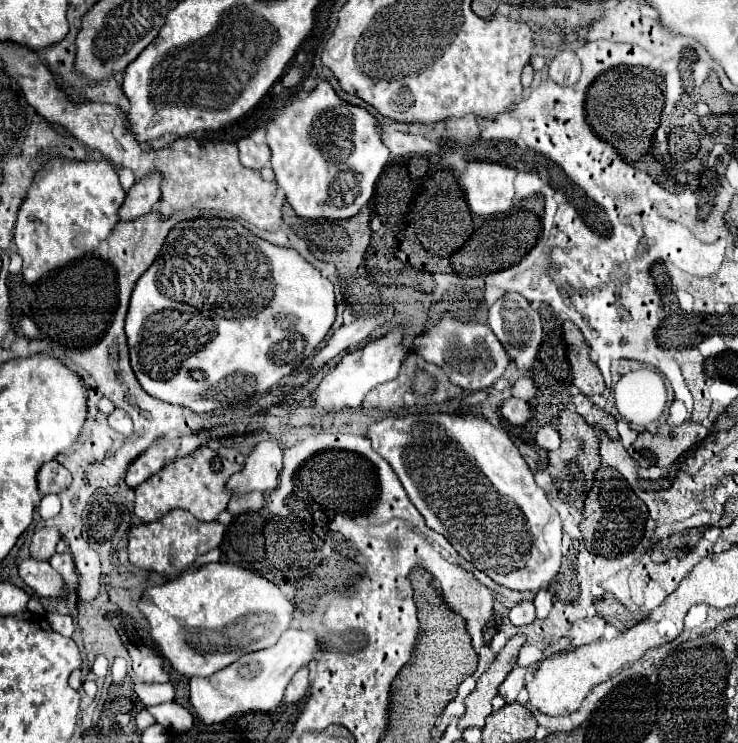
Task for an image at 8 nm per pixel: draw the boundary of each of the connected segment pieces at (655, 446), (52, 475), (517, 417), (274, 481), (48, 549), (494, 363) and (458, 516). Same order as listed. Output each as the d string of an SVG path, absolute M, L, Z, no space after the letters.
M683 423L677 427L663 425L657 433L639 433L637 441L629 447L629 455L641 467L669 467L681 453L701 443L709 431L701 423Z
M47 461L37 475L39 483L39 493L49 495L49 493L61 493L71 485L71 473L59 465L57 461Z
M511 397L511 399L507 399L503 403L501 415L513 425L523 425L529 419L529 405L525 401L521 401L521 399Z
M263 439L251 449L243 469L237 471L227 481L225 487L227 491L231 491L233 497L259 491L264 493L267 499L279 485L279 471L281 471L281 447L275 439Z
M41 527L33 539L31 539L31 557L37 559L37 561L47 561L55 555L55 547L59 543L61 535L57 529L53 527Z
M445 315L445 319L441 319L441 323L433 327L433 331L429 331L429 335L417 337L413 341L413 349L417 349L419 355L423 355L427 361L441 365L447 377L465 391L487 389L503 377L507 365L511 363L507 351L501 347L501 341L487 325L461 323L451 315Z
M417 413L417 415L405 415L405 417L393 417L393 415L385 415L381 417L379 421L375 421L369 431L367 431L367 437L371 439L373 443L373 449L391 463L393 471L397 473L399 481L403 483L411 503L419 509L419 513L425 517L427 521L427 527L435 529L437 533L445 535L447 541L457 549L457 553L467 559L469 563L473 563L479 571L483 571L487 577L491 577L495 583L507 587L507 589L513 589L513 591L533 591L537 593L539 589L545 589L553 577L557 575L559 567L561 567L561 535L563 535L563 529L561 529L561 519L557 515L557 511L551 507L549 499L545 497L545 491L541 487L535 485L533 481L533 473L527 465L527 461L521 457L519 449L513 445L513 441L509 439L507 433L495 429L487 419L483 419L481 415L445 415L445 413Z

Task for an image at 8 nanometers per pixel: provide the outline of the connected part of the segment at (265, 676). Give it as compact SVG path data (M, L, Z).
M287 629L269 649L243 655L237 659L237 663L231 663L229 667L217 671L217 675L191 677L191 705L205 725L223 723L237 713L271 711L281 703L285 687L289 685L297 667L303 667L313 659L313 651L317 651L317 639L313 631Z

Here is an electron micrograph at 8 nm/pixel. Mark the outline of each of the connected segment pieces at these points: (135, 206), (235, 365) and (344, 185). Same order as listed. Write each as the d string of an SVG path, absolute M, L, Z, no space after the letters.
M157 173L149 175L149 179L145 177L139 183L135 183L127 191L127 197L119 209L119 221L133 221L133 219L153 211L159 201L159 195L161 195L159 183L161 183L161 177Z
M199 217L199 219L189 219L173 227L173 231L167 235L165 245L157 257L157 261L141 275L137 281L133 295L131 295L131 305L127 313L127 323L125 323L125 333L129 339L129 351L131 351L131 367L141 383L141 387L167 403L173 405L183 405L189 407L195 413L211 413L221 407L239 407L247 405L245 401L251 401L253 395L257 393L267 393L273 387L277 387L287 375L291 375L299 365L313 355L317 345L325 339L329 333L337 313L337 303L335 303L335 291L333 283L325 279L313 265L309 265L295 249L289 247L277 247L271 245L259 237L255 237L251 231L247 231L239 221L231 219L219 219L219 217Z
M319 79L317 87L305 97L295 99L287 109L275 117L267 129L267 143L271 147L271 167L277 185L283 187L289 205L303 219L347 219L373 197L375 183L389 161L389 149L383 147L381 127L377 119L363 107L343 101L327 79Z

